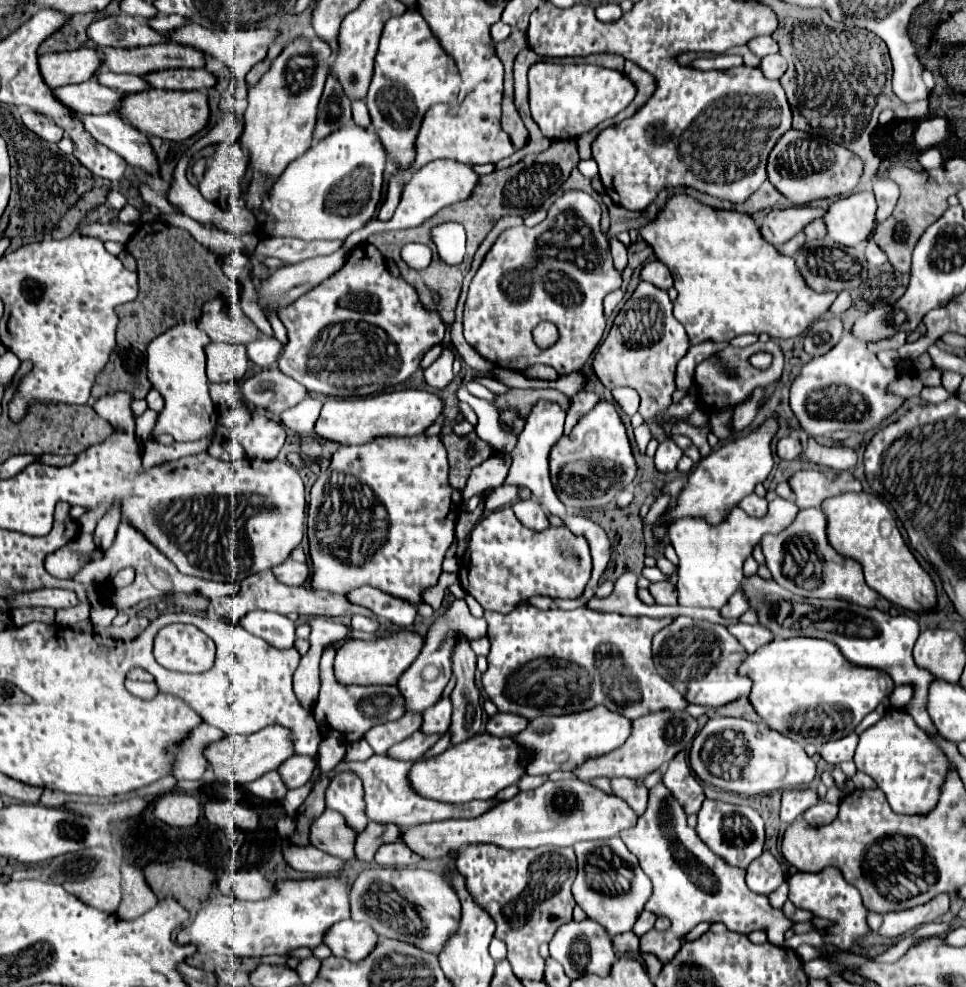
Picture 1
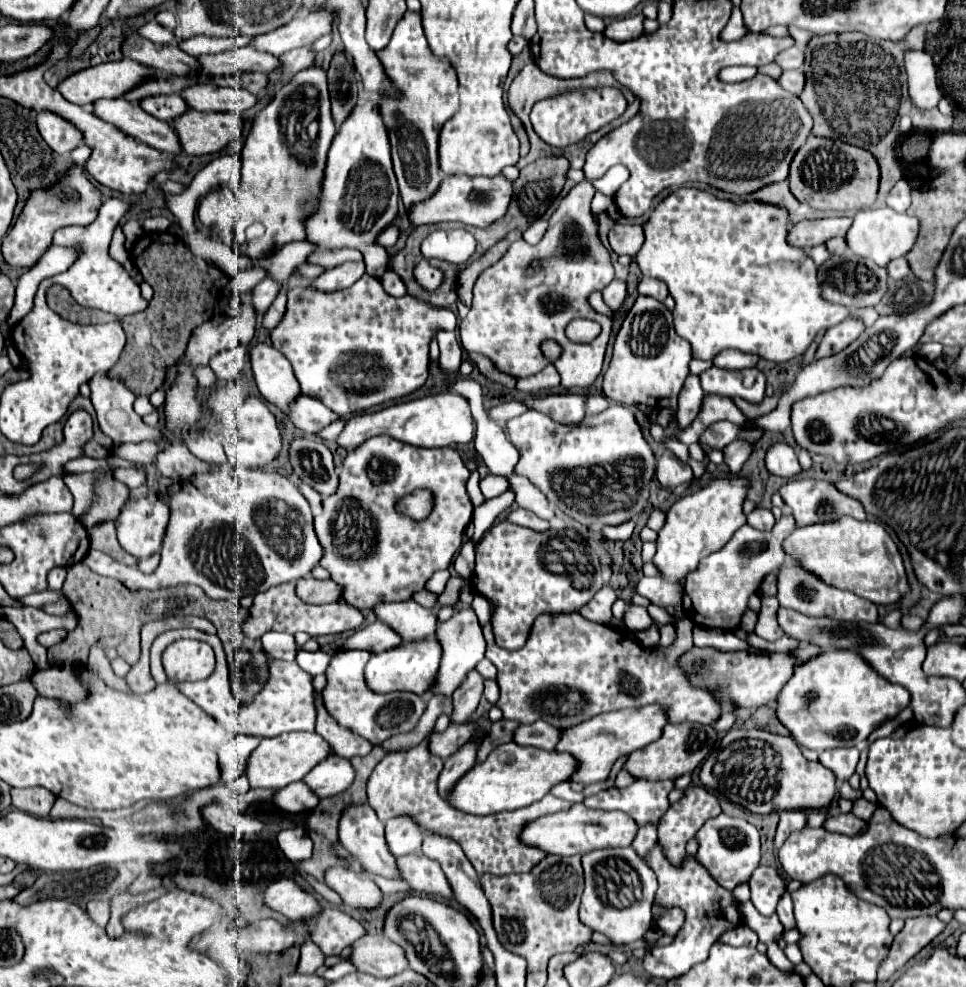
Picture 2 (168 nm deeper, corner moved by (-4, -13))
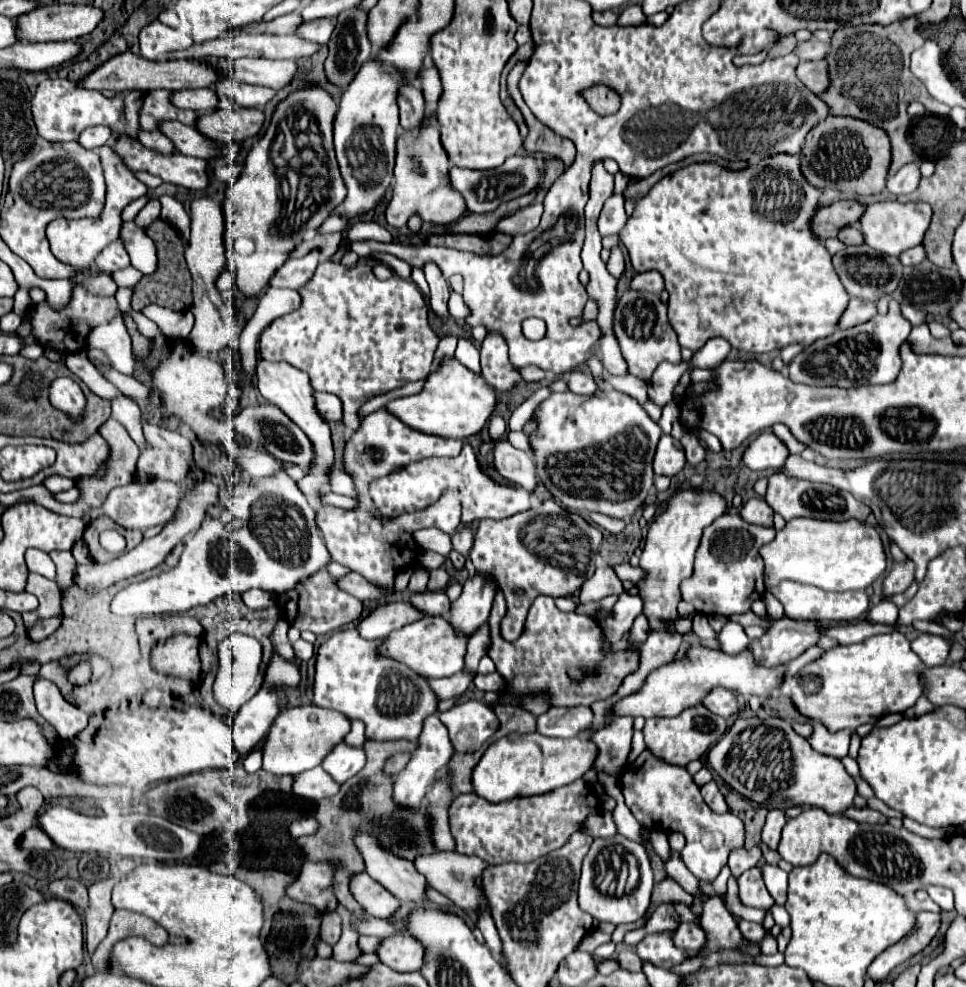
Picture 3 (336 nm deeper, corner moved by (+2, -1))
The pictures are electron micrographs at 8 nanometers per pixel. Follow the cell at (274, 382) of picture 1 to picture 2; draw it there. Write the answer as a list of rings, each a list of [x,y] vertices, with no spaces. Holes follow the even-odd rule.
[[[299,394],[287,408],[289,422],[303,430],[303,432],[317,432],[335,418],[339,418],[335,412],[331,412],[327,406],[323,406],[319,400],[309,398],[305,394]]]

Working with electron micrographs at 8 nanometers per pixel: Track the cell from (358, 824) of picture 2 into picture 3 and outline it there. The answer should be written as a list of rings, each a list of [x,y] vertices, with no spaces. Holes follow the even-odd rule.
[[[357,834],[355,842],[365,858],[367,874],[383,884],[393,896],[411,904],[423,904],[429,900],[429,884],[425,876],[417,872],[413,862],[395,858],[393,854],[387,854],[387,850],[379,850],[379,842],[375,842],[371,834]]]

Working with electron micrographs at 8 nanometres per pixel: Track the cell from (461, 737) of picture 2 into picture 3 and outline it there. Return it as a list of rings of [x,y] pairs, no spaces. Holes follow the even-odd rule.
[[[463,700],[447,712],[439,712],[439,718],[447,726],[457,752],[479,750],[499,728],[493,708],[477,700]]]

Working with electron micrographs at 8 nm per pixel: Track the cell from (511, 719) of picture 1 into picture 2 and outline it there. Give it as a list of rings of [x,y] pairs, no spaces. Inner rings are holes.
[[[537,720],[533,724],[519,726],[513,732],[513,742],[519,746],[535,746],[535,748],[543,748],[551,752],[553,746],[557,744],[557,734],[561,734],[561,730]]]

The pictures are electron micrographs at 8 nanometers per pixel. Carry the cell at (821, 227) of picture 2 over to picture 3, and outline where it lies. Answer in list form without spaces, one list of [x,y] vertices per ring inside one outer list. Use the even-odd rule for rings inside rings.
[[[851,200],[851,202],[835,202],[831,206],[819,208],[813,218],[813,230],[819,238],[835,238],[837,232],[845,226],[857,224],[865,212],[865,204]]]

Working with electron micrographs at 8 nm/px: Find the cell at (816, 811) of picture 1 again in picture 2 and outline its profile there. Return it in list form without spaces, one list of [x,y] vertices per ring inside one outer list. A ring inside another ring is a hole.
[[[835,814],[829,816],[823,824],[825,830],[829,832],[837,832],[837,834],[859,834],[861,830],[865,830],[865,820],[853,816],[853,814]]]

